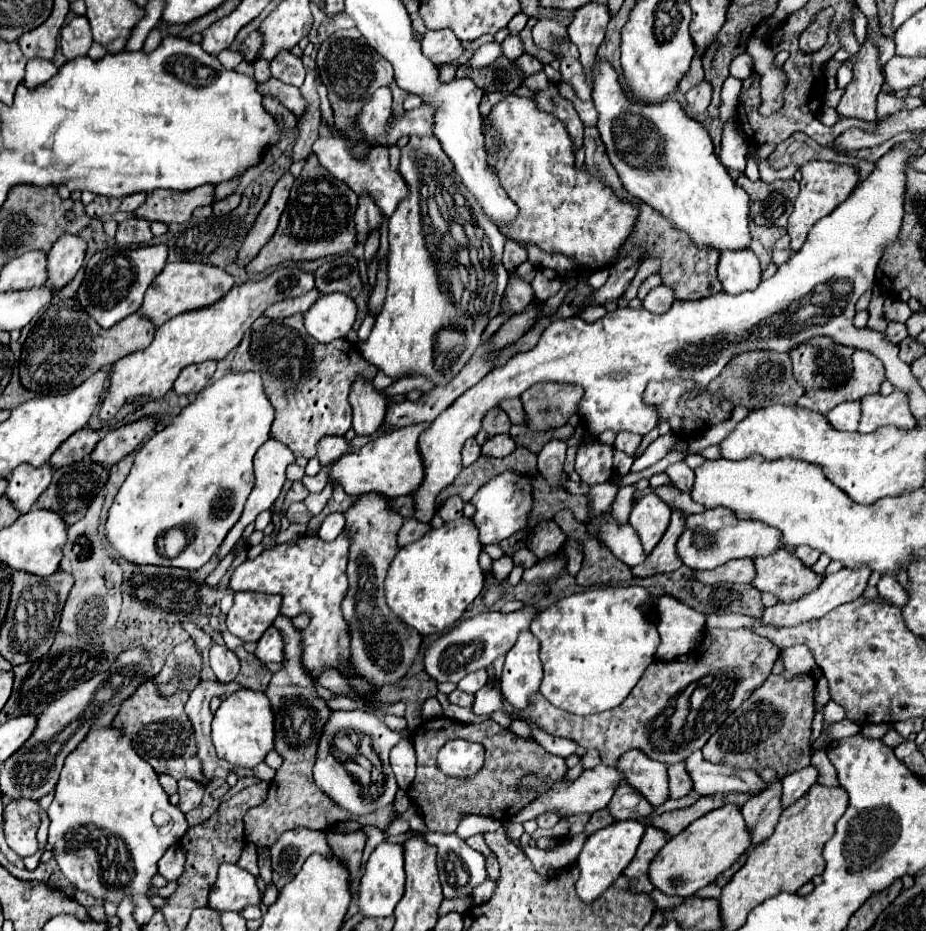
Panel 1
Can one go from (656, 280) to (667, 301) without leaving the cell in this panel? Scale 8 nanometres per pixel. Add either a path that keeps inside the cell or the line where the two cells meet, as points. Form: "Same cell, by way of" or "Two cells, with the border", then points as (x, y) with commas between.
Two cells, with the border (642, 302), (649, 294), (649, 291), (663, 284)

